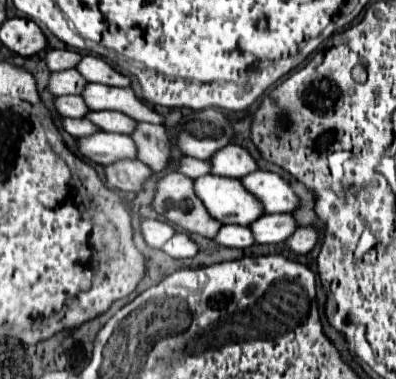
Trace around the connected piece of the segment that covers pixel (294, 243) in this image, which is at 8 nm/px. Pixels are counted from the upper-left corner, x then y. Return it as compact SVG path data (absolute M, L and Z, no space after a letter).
M299 227L287 241L285 241L285 247L291 251L291 253L297 253L297 255L305 255L313 249L315 241L319 237L319 231L315 227Z

